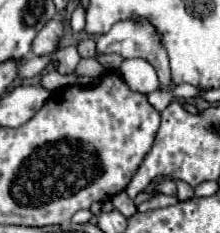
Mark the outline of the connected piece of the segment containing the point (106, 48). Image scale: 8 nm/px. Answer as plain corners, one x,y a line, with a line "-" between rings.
145,18
117,22
107,34
95,38
97,54
121,54
123,58
143,58
159,74
163,86
171,86
171,76
167,68
167,52
163,50
161,36

